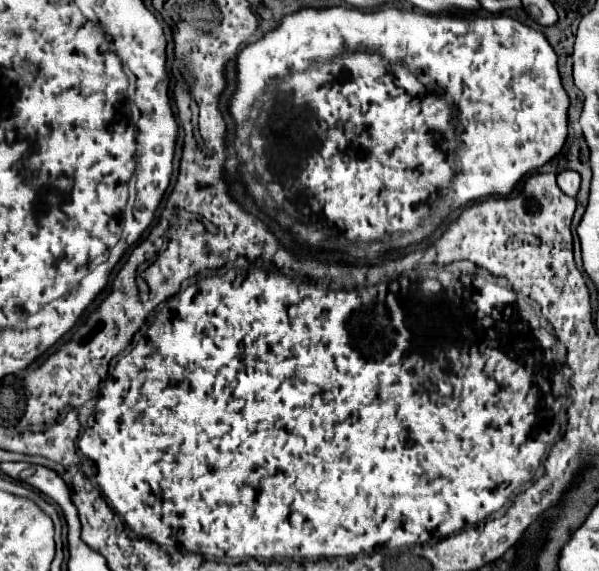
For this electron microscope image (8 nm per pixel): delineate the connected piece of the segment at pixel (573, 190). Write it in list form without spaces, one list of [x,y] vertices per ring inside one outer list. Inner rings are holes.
[[[565,169],[565,171],[557,173],[557,183],[559,183],[561,191],[567,193],[567,195],[571,195],[571,197],[577,195],[577,191],[579,191],[579,181],[581,181],[581,177],[579,177],[577,171]]]

